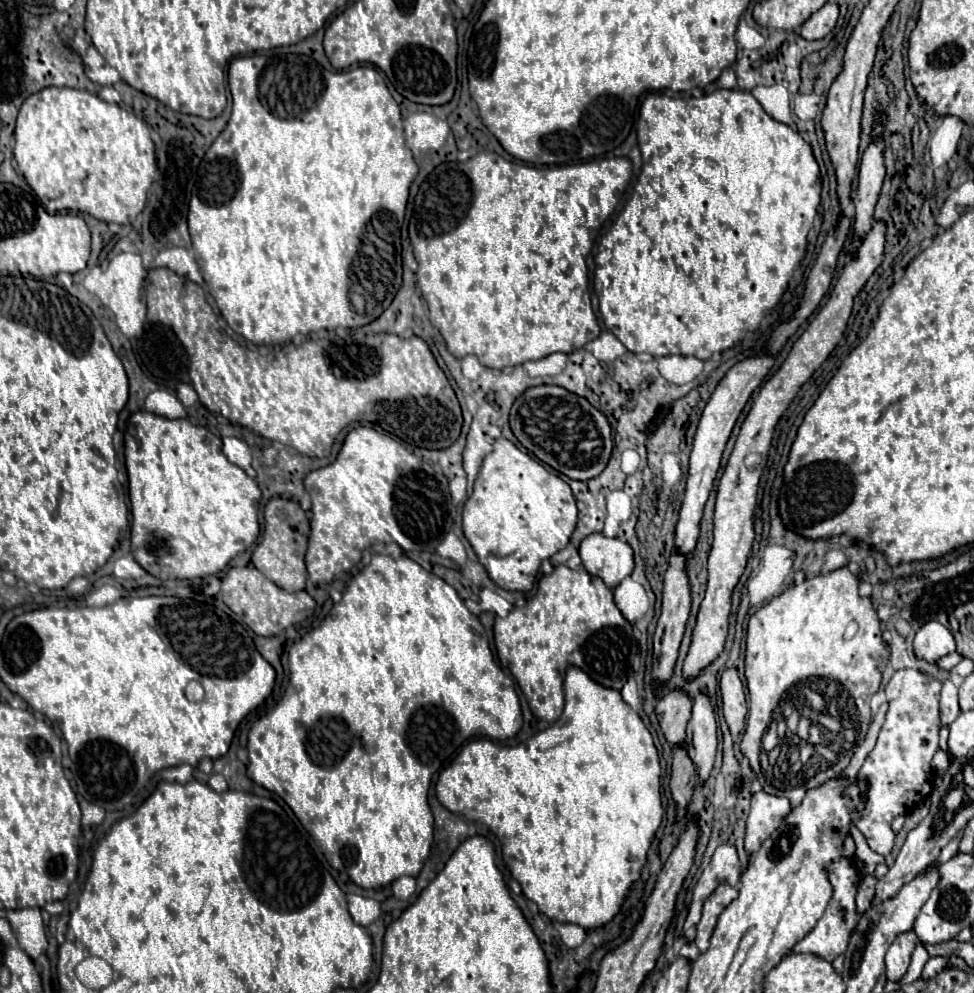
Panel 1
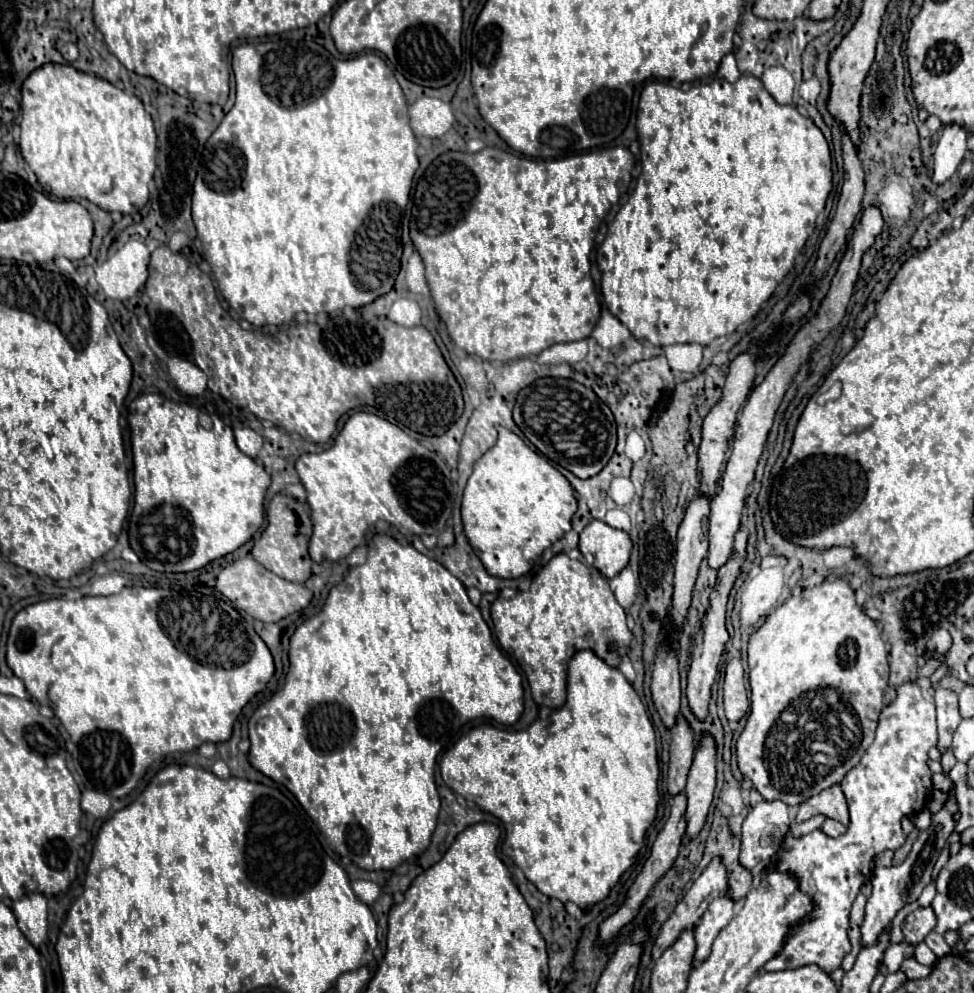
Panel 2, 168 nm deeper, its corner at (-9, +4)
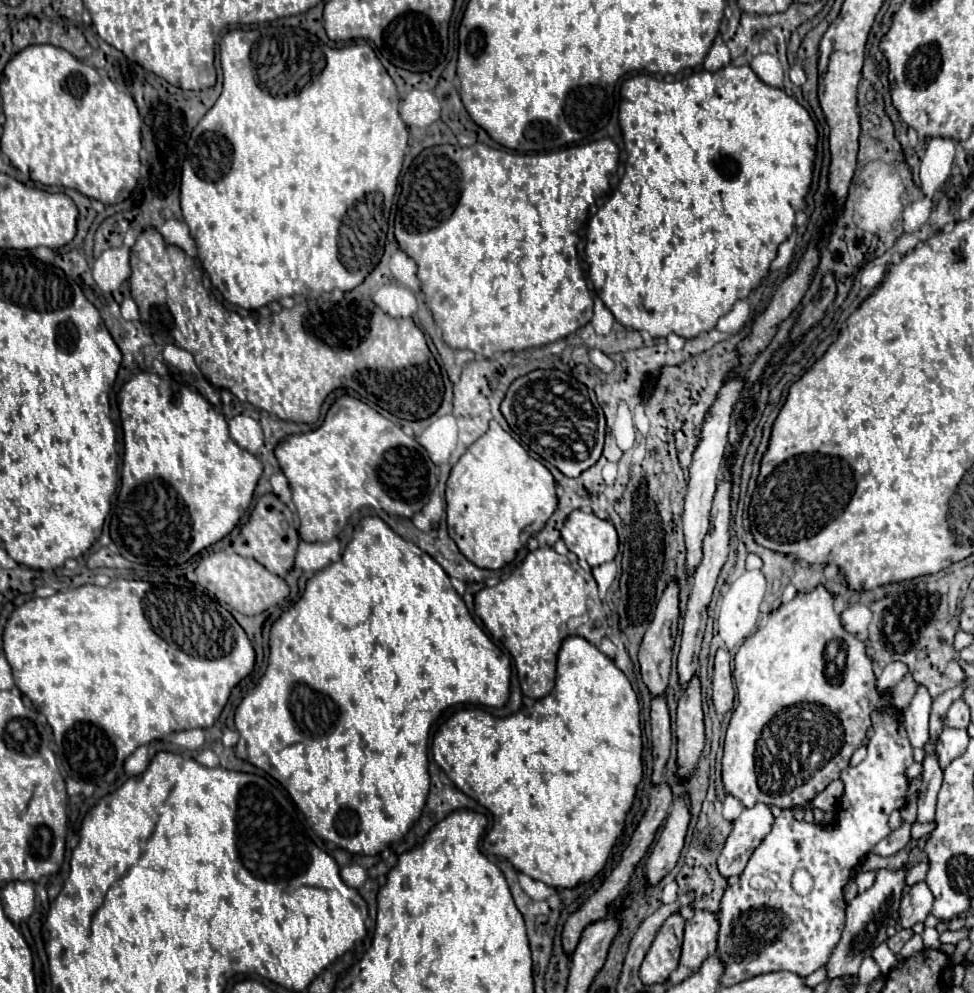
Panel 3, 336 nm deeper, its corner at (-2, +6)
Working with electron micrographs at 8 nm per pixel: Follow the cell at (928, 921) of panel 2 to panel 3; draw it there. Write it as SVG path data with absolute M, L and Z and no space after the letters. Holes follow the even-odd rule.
M926 882L914 884L900 904L900 926L912 928L914 924L924 922L932 910L932 902L934 902L934 896L928 890Z

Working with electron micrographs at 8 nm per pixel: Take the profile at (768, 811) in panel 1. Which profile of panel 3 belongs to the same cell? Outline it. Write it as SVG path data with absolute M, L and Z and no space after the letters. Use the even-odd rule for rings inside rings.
M756 804L754 808L744 808L744 812L732 824L732 832L718 858L718 870L726 878L738 876L748 864L752 852L770 834L772 824L774 816L768 804Z

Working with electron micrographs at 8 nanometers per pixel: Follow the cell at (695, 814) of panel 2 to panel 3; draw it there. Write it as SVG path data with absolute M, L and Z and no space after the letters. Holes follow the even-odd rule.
M676 796L670 808L666 826L648 854L646 860L646 880L650 884L660 882L678 862L680 852L684 848L684 838L690 826L690 802L686 796Z

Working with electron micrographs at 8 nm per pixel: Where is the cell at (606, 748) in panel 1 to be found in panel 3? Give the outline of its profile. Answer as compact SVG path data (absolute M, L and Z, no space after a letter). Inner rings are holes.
M568 636L562 642L562 648L558 652L558 672L556 672L556 686L554 690L540 698L530 710L522 708L516 714L508 718L496 718L490 712L484 712L482 708L466 708L458 710L448 718L448 722L436 732L434 742L432 742L432 754L438 766L446 772L446 776L456 784L458 790L462 790L466 796L474 798L480 806L484 806L492 816L494 816L494 826L490 834L484 836L484 850L506 858L518 872L528 874L534 880L544 882L546 886L564 890L564 888L574 888L586 880L592 880L608 862L610 852L618 840L618 836L624 832L624 822L626 814L632 808L636 788L642 780L642 728L640 728L640 708L638 708L638 698L628 682L628 678L622 674L622 670L608 658L604 656L596 646L592 646L588 640L580 636Z

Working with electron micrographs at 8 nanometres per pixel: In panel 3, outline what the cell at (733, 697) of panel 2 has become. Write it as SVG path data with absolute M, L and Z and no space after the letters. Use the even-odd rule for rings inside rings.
M726 648L716 652L714 660L714 678L712 678L712 700L718 716L724 716L734 706L734 686L732 686L732 668L730 654Z

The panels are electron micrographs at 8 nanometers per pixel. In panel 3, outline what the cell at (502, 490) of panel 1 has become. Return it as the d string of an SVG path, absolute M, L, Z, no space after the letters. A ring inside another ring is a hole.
M494 420L490 430L454 464L446 484L448 532L460 552L472 564L486 570L500 570L510 564L528 538L544 528L556 508L556 480L550 470L528 456Z

